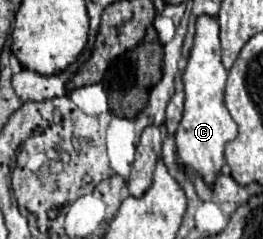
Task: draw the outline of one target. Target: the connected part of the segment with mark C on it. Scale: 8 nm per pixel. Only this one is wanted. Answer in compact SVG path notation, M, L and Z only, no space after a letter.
M198 17L196 39L190 51L190 61L182 75L184 81L184 115L174 133L178 149L178 165L188 167L204 179L206 185L214 185L216 177L224 165L224 147L238 137L238 125L232 121L228 109L224 107L224 89L228 73L220 61L220 39L218 21L212 17Z

